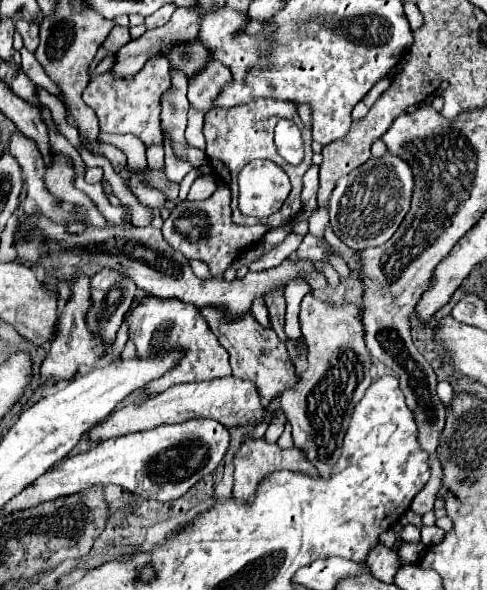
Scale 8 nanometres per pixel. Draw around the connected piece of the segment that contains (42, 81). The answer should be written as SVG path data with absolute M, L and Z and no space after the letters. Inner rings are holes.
M22 47L20 53L22 53L22 71L28 75L28 79L30 79L32 83L36 83L38 87L48 89L52 95L58 95L56 85L48 79L48 75L44 73L44 69L42 69L38 63L30 63L30 51L28 51L26 47Z

